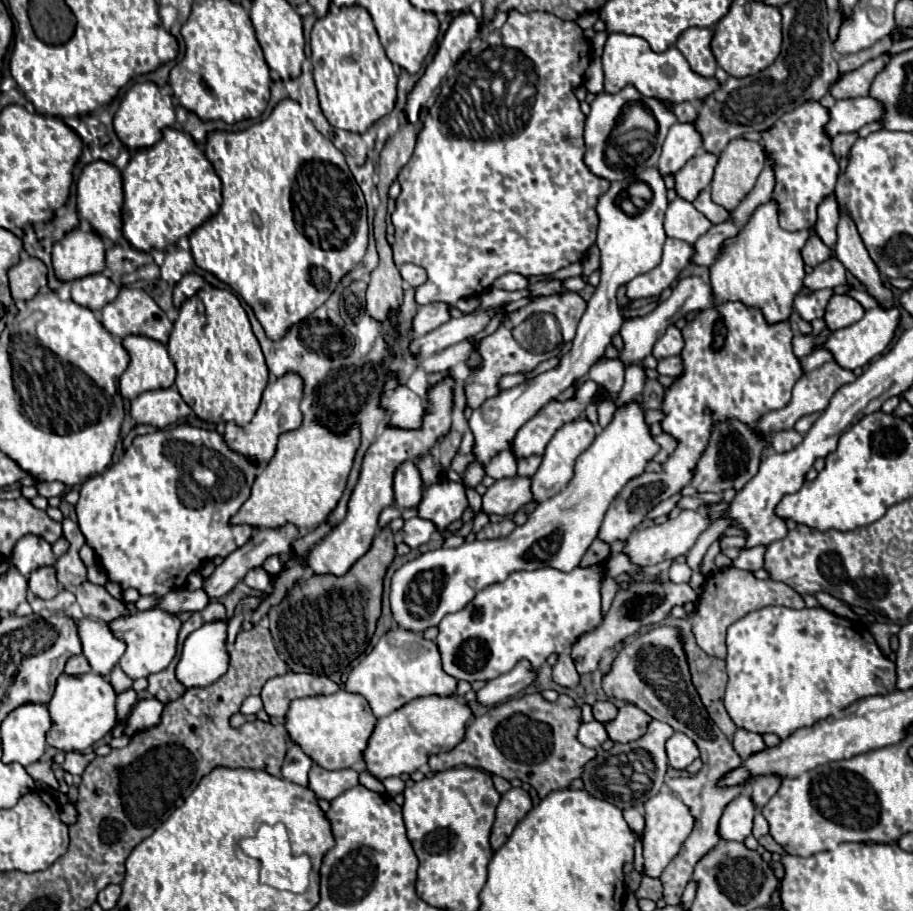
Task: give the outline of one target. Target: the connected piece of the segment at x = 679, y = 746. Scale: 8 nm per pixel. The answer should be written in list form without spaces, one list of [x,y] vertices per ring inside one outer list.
[[[675,732],[667,740],[667,756],[669,756],[671,766],[681,770],[681,768],[687,768],[695,758],[699,758],[699,748],[689,736]]]

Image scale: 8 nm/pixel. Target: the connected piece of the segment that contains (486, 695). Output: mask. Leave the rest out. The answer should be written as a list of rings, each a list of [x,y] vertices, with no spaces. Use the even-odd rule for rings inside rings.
[[[519,662],[511,672],[489,680],[481,690],[477,690],[477,702],[483,706],[501,704],[521,692],[525,686],[529,686],[535,676],[537,674],[529,670],[529,662]]]

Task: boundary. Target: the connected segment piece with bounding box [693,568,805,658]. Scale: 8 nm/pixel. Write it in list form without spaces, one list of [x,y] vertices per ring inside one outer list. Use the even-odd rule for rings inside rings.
[[[725,568],[717,570],[705,582],[705,592],[701,594],[701,604],[697,602],[697,612],[693,616],[693,634],[697,644],[715,658],[725,658],[725,632],[739,618],[747,616],[753,610],[765,606],[789,606],[789,608],[805,608],[803,598],[785,584],[775,584],[773,580],[757,580],[751,572]]]

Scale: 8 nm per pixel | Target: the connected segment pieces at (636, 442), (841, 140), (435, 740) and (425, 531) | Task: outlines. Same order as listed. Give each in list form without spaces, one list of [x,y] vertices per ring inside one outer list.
[[[639,398],[619,406],[593,444],[579,454],[569,486],[539,504],[523,526],[515,526],[509,538],[463,542],[459,548],[437,548],[403,564],[391,578],[393,620],[399,628],[421,634],[437,626],[443,616],[465,608],[479,590],[505,582],[511,572],[537,570],[541,566],[557,566],[565,572],[573,570],[597,538],[597,530],[613,498],[629,480],[645,472],[645,466],[657,452],[659,444],[651,436]]]
[[[851,132],[851,134],[837,134],[833,138],[833,154],[835,158],[845,158],[849,156],[849,150],[853,146],[853,142],[859,138],[857,132]]]
[[[425,696],[407,702],[389,716],[377,718],[373,734],[367,740],[367,748],[363,750],[363,762],[367,772],[377,780],[401,776],[403,772],[413,774],[415,770],[427,764],[431,754],[439,754],[457,746],[457,742],[461,742],[465,734],[469,718],[471,710],[467,708],[467,704],[457,702],[453,696],[449,698]]]
[[[417,516],[417,518],[411,518],[405,522],[401,534],[403,534],[405,544],[409,544],[411,548],[417,548],[417,546],[425,544],[435,530],[437,530],[437,526],[433,522]]]

